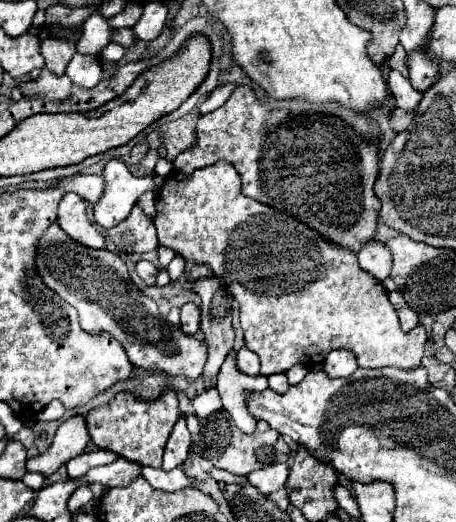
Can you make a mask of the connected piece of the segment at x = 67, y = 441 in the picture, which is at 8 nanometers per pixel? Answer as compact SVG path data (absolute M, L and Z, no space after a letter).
M74 416L58 428L56 438L54 438L48 452L28 458L28 470L50 476L64 462L82 454L88 440L90 440L90 436L88 436L85 419L82 416Z

